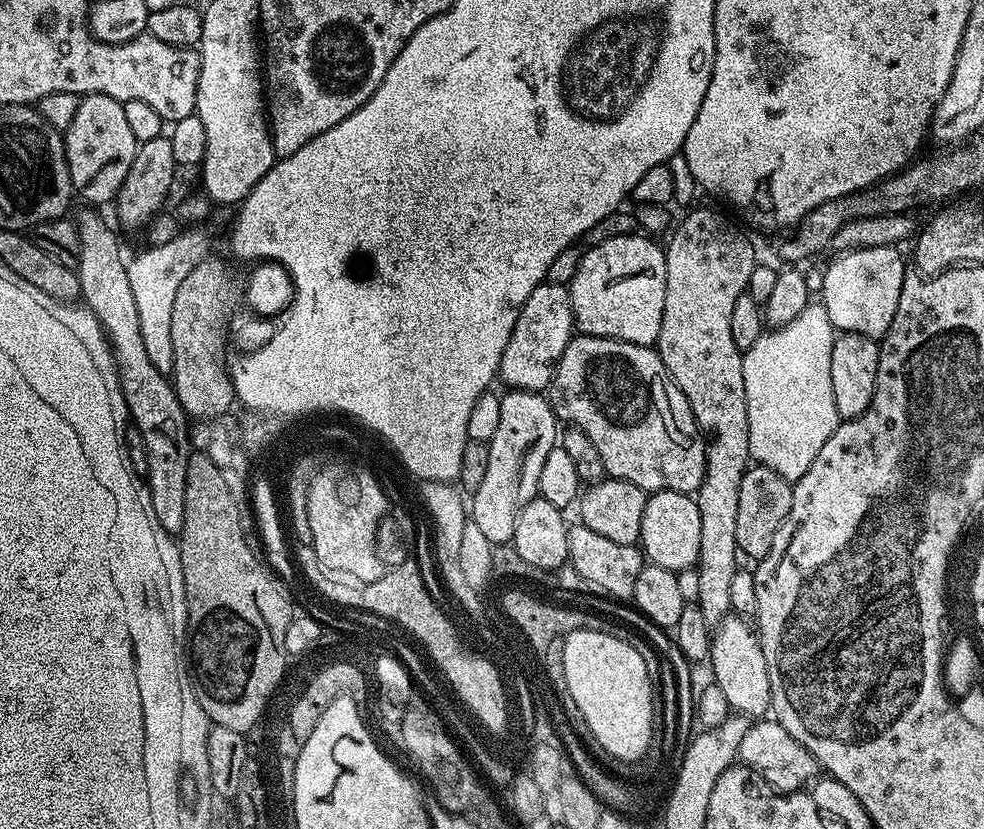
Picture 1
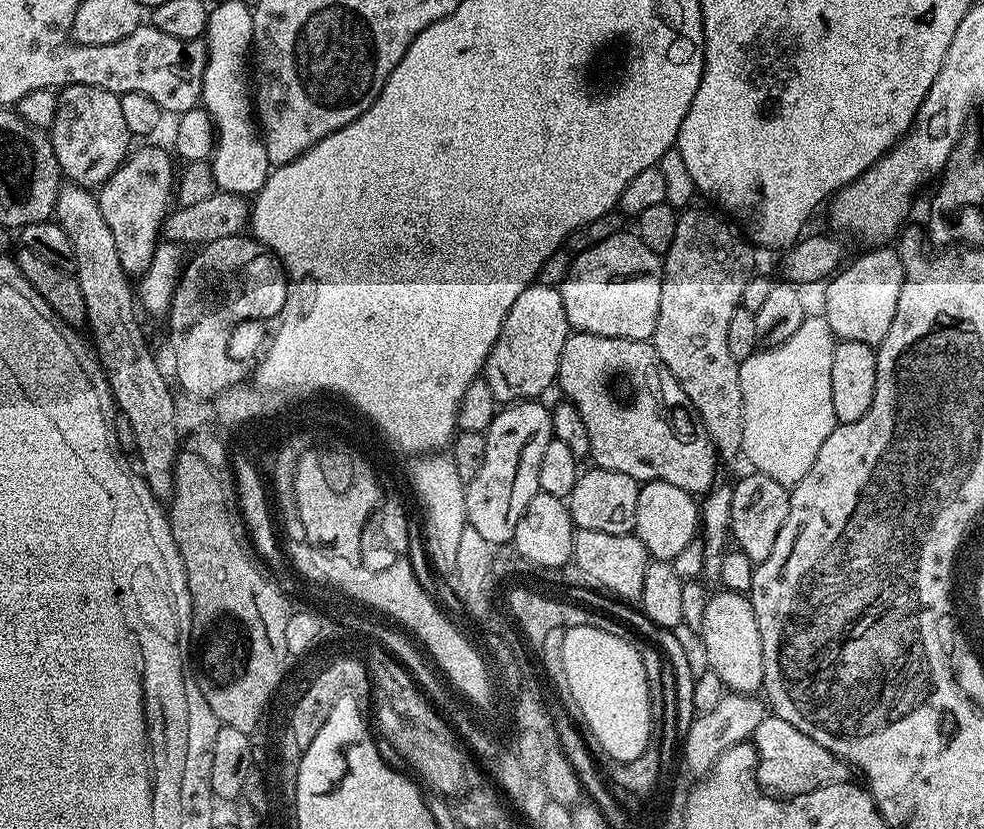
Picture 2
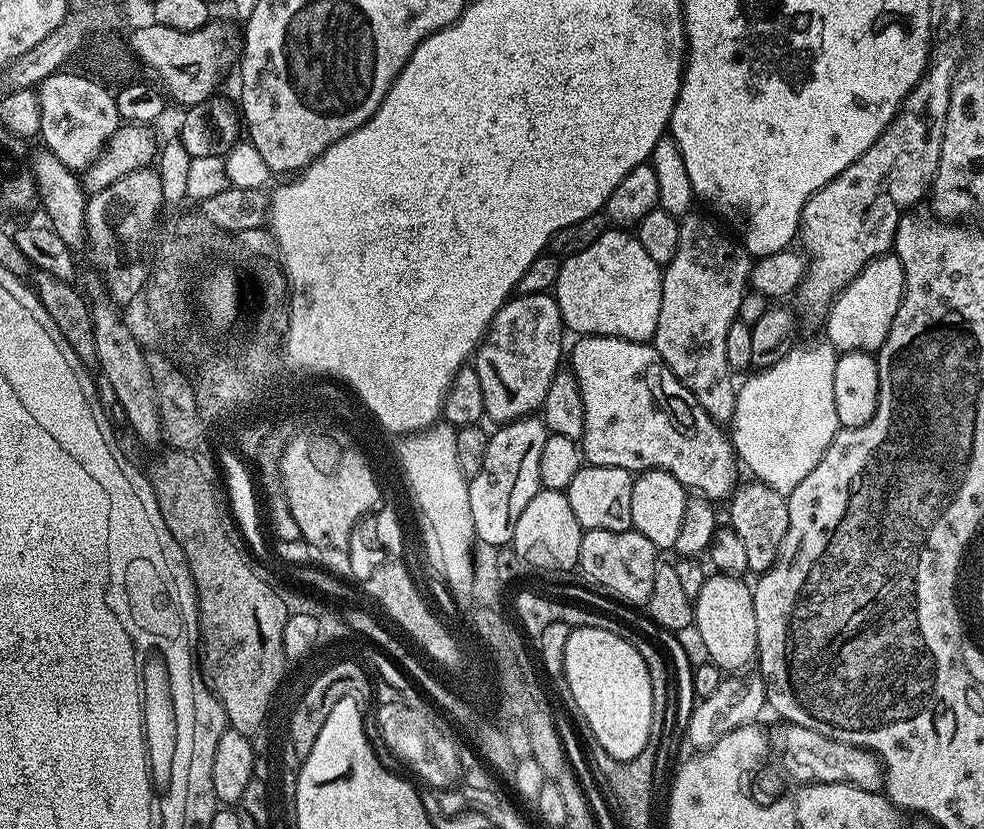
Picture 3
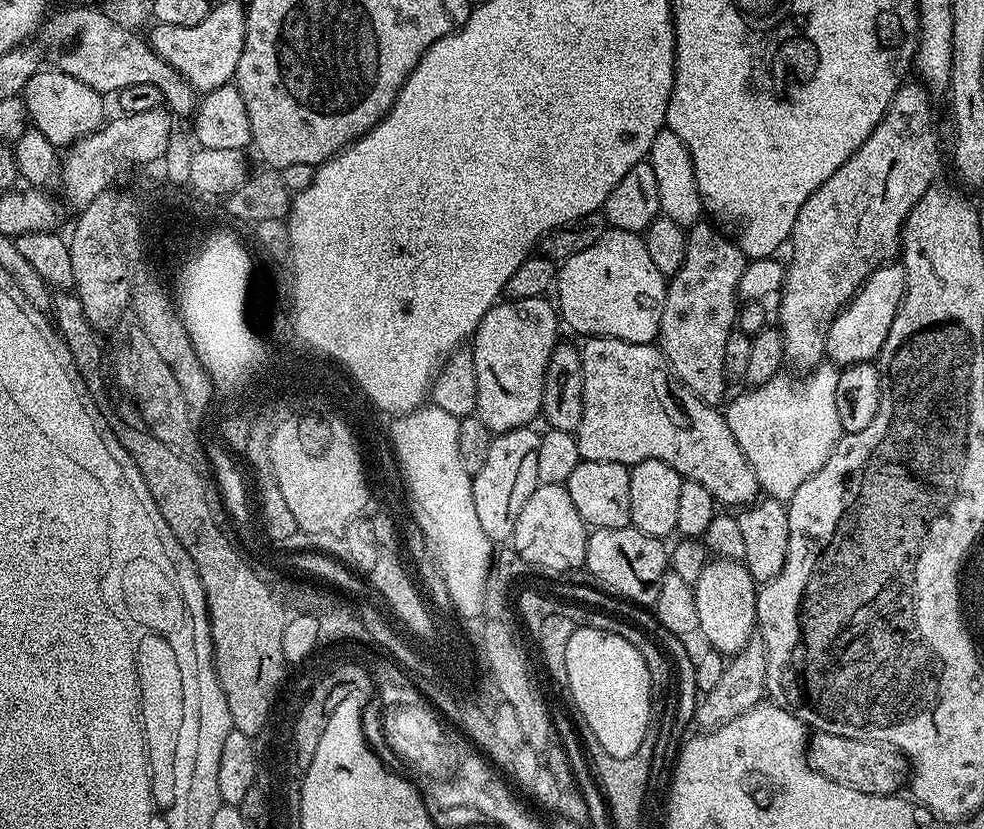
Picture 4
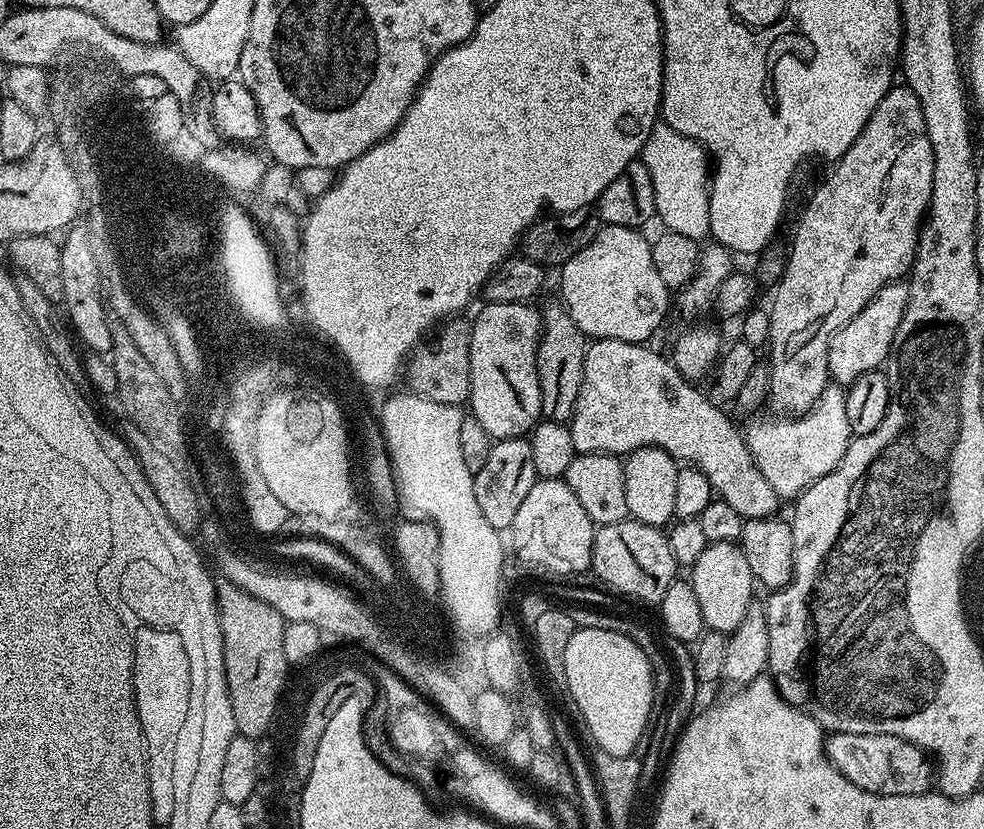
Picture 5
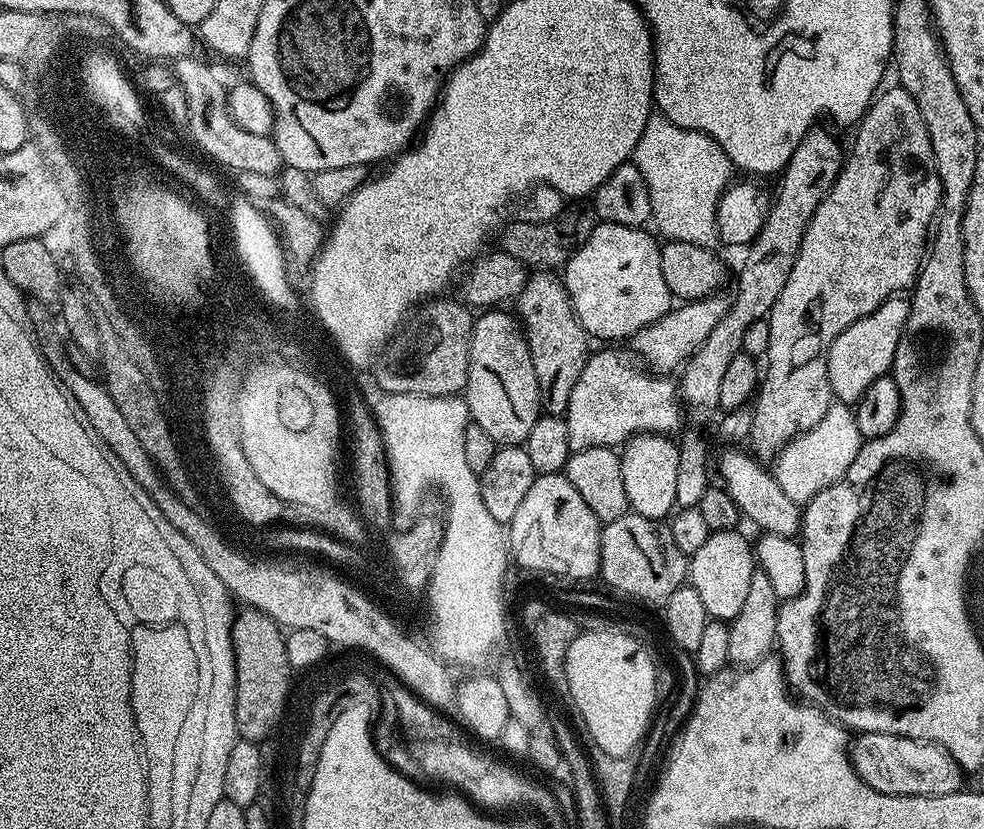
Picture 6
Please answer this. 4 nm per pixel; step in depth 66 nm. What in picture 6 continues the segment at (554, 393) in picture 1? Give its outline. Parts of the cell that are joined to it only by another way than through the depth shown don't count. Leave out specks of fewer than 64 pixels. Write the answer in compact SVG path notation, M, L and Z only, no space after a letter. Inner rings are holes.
M612 346L601 348L601 352L593 351L586 366L582 366L582 374L570 393L570 406L564 411L572 453L591 448L619 449L643 432L679 433L682 401L677 381L664 374L653 374L627 351L615 352ZM732 446L720 456L720 476L722 486L740 509L741 517L753 520L760 527L761 533L770 532L779 536L795 537L800 531L801 505L790 499L776 481L775 475L762 466L761 461L747 451ZM744 451L744 452L740 452Z

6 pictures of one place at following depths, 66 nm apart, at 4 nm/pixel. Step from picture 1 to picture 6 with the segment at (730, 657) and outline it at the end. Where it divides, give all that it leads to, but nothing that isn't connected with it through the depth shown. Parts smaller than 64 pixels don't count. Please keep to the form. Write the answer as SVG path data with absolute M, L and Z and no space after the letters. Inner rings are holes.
M740 530L731 532L709 532L702 547L694 550L688 565L690 587L698 590L698 598L702 598L702 606L706 606L709 617L714 620L731 622L742 610L750 578L758 571L753 545L748 544Z

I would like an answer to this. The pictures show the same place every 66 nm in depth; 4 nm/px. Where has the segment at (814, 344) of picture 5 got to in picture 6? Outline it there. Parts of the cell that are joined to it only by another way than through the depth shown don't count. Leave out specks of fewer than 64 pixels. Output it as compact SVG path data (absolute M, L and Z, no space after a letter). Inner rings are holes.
M902 87L886 88L873 99L860 119L852 152L850 148L838 178L814 210L798 258L794 258L794 270L790 270L778 302L774 302L766 317L770 326L768 369L763 369L751 405L753 426L746 439L749 445L752 443L751 455L761 462L775 461L792 439L809 432L833 404L826 353L834 338L838 338L846 326L858 322L858 318L866 318L866 314L878 310L882 302L907 293L924 263L930 233L940 211L940 179L934 166L934 150L914 98Z

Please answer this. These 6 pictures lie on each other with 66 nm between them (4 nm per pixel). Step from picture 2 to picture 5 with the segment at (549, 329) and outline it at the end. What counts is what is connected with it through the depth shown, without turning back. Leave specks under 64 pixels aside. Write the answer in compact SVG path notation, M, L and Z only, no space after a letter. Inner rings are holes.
M488 302L484 306L471 321L470 412L486 426L493 441L524 438L541 419L536 351L542 312L528 302Z

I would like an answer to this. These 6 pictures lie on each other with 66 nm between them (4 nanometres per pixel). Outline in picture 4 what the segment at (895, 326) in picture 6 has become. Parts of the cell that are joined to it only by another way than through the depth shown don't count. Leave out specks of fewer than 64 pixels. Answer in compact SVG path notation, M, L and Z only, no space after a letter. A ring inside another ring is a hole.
M889 262L875 268L829 326L827 359L837 366L875 361L886 342L886 334L890 334L890 326L894 322L894 314L898 314L900 309L904 289L903 263Z

